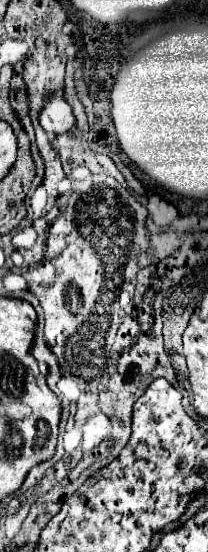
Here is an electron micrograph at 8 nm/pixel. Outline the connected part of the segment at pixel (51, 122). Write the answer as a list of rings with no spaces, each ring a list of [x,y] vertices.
[[[52,95],[48,105],[40,113],[40,125],[48,135],[62,135],[72,131],[76,119],[72,115],[70,105],[62,99],[62,95]]]

